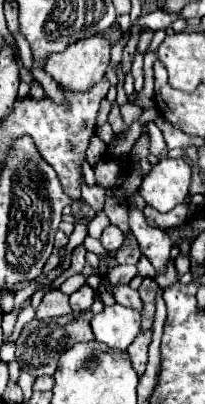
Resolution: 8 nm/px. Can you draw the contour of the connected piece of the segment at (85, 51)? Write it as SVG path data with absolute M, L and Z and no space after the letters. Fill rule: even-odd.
M94 36L76 42L62 54L52 54L44 64L44 70L64 90L88 92L104 78L108 62L110 42L104 36Z

